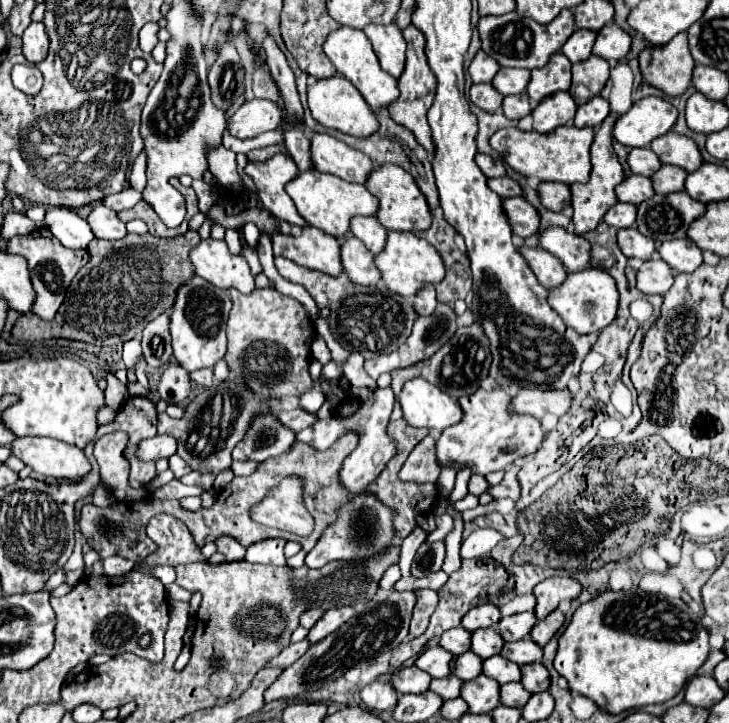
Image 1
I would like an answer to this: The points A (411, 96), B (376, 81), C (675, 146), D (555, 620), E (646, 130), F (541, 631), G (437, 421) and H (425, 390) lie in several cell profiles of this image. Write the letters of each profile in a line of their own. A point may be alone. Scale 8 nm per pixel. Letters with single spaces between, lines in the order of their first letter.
A
B
C
D F
E
G H

